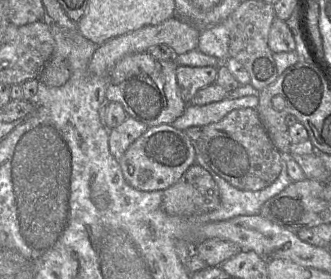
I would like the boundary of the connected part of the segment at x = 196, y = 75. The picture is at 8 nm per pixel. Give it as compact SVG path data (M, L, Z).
M178 66L176 69L176 78L184 102L189 104L198 90L214 84L217 72L217 68L210 66Z

